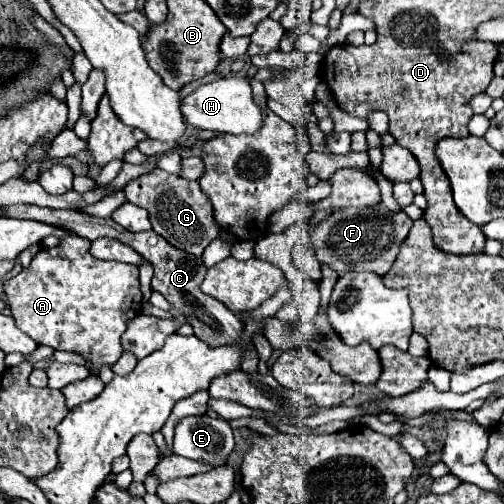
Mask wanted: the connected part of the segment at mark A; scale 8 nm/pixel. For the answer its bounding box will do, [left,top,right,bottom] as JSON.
[4,234,142,376]

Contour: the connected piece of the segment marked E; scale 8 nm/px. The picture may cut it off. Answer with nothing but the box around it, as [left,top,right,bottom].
[172,414,234,466]

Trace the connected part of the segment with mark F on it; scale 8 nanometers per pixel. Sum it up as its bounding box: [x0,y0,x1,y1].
[310,202,412,276]

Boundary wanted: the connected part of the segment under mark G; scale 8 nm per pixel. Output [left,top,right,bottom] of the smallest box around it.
[124,168,220,256]

